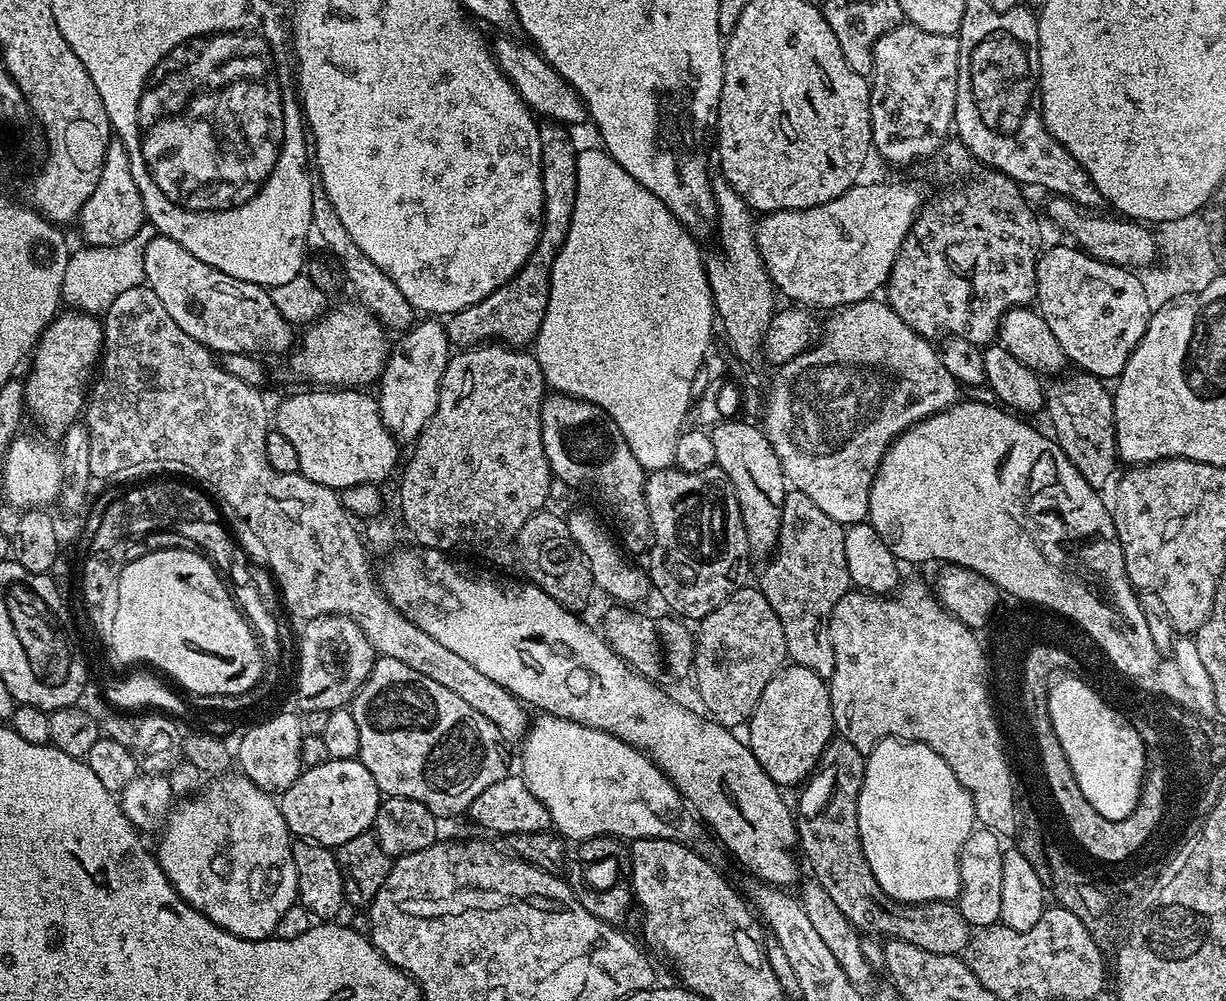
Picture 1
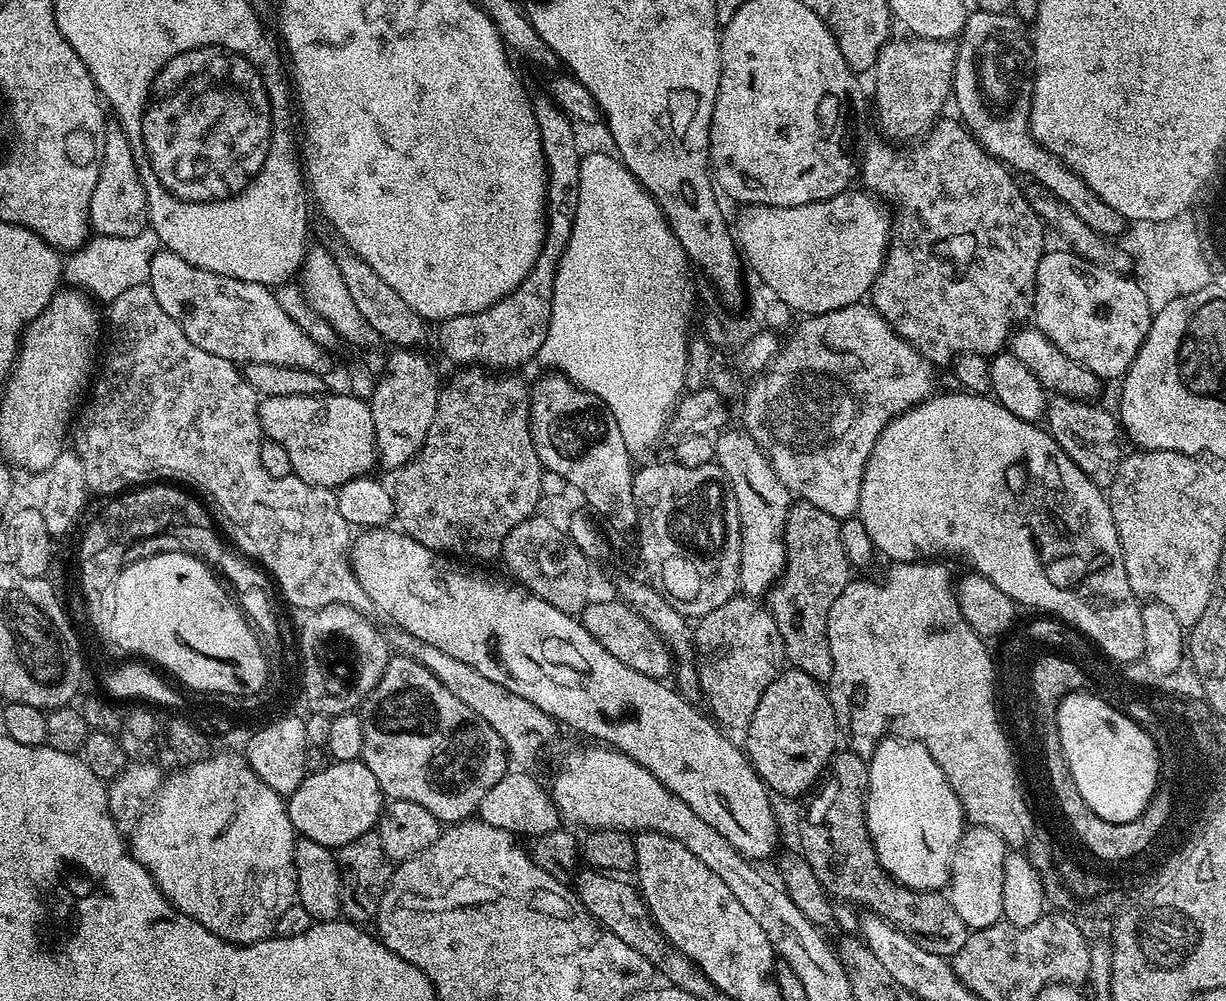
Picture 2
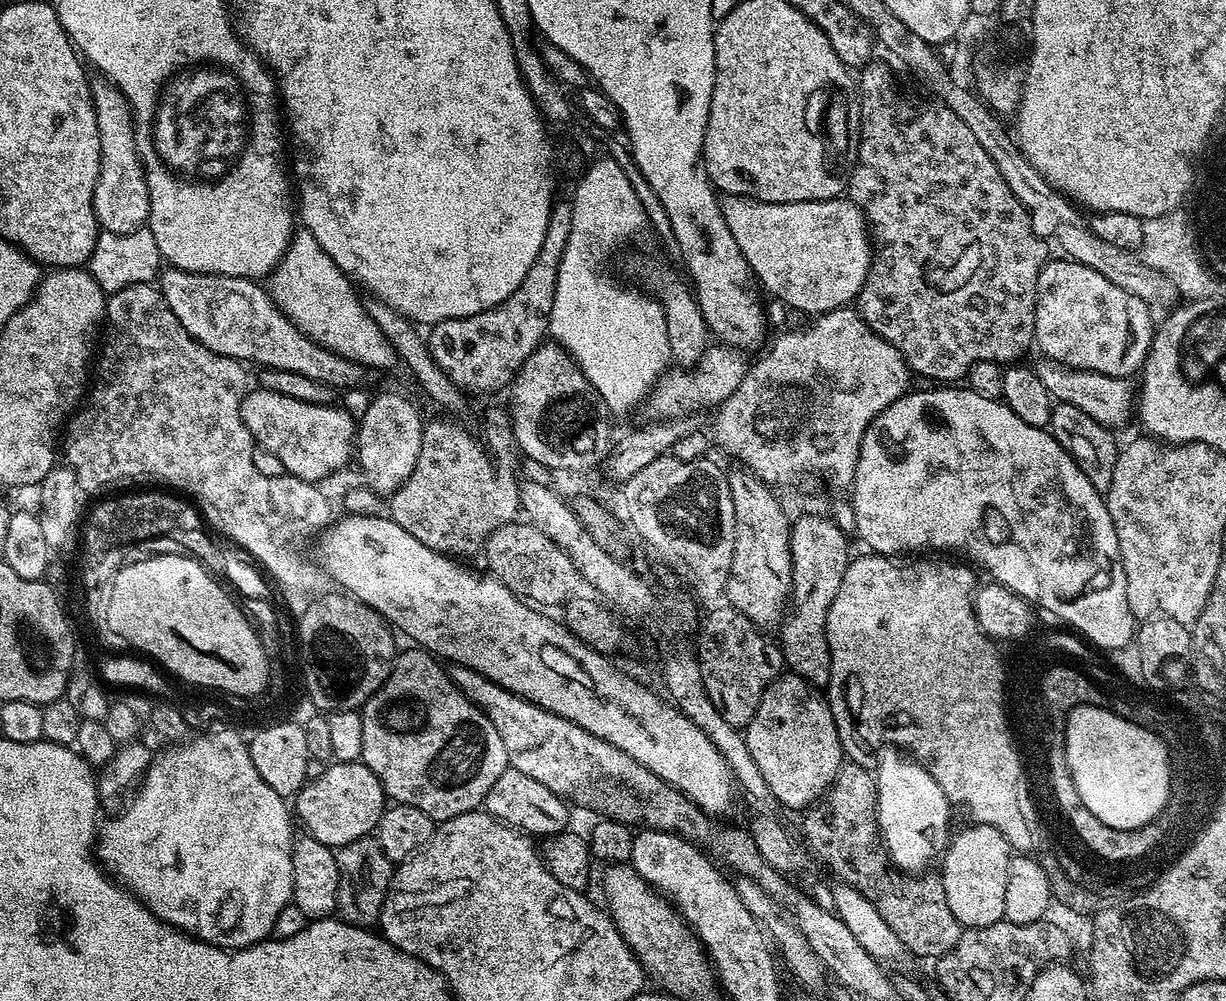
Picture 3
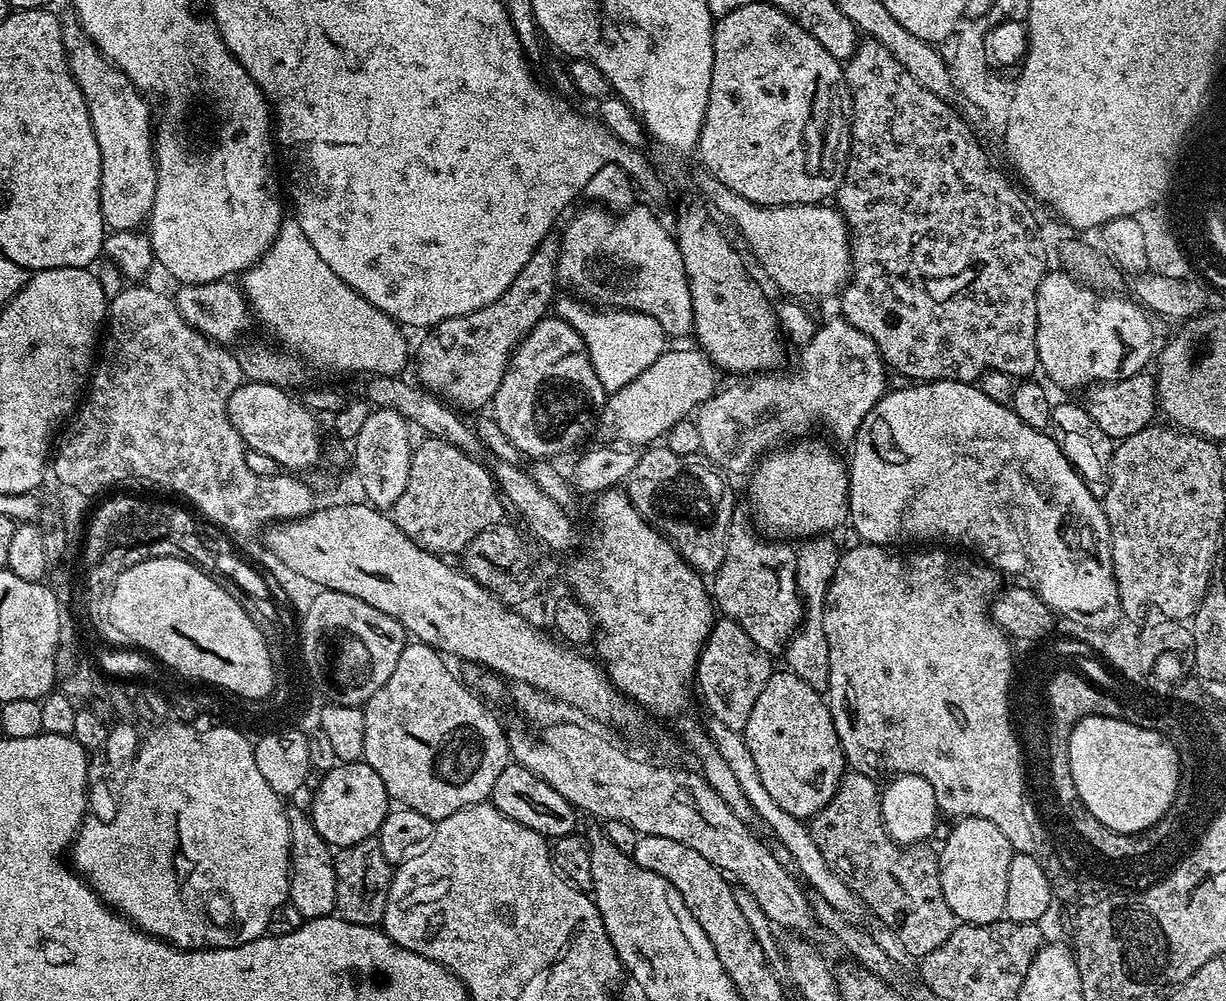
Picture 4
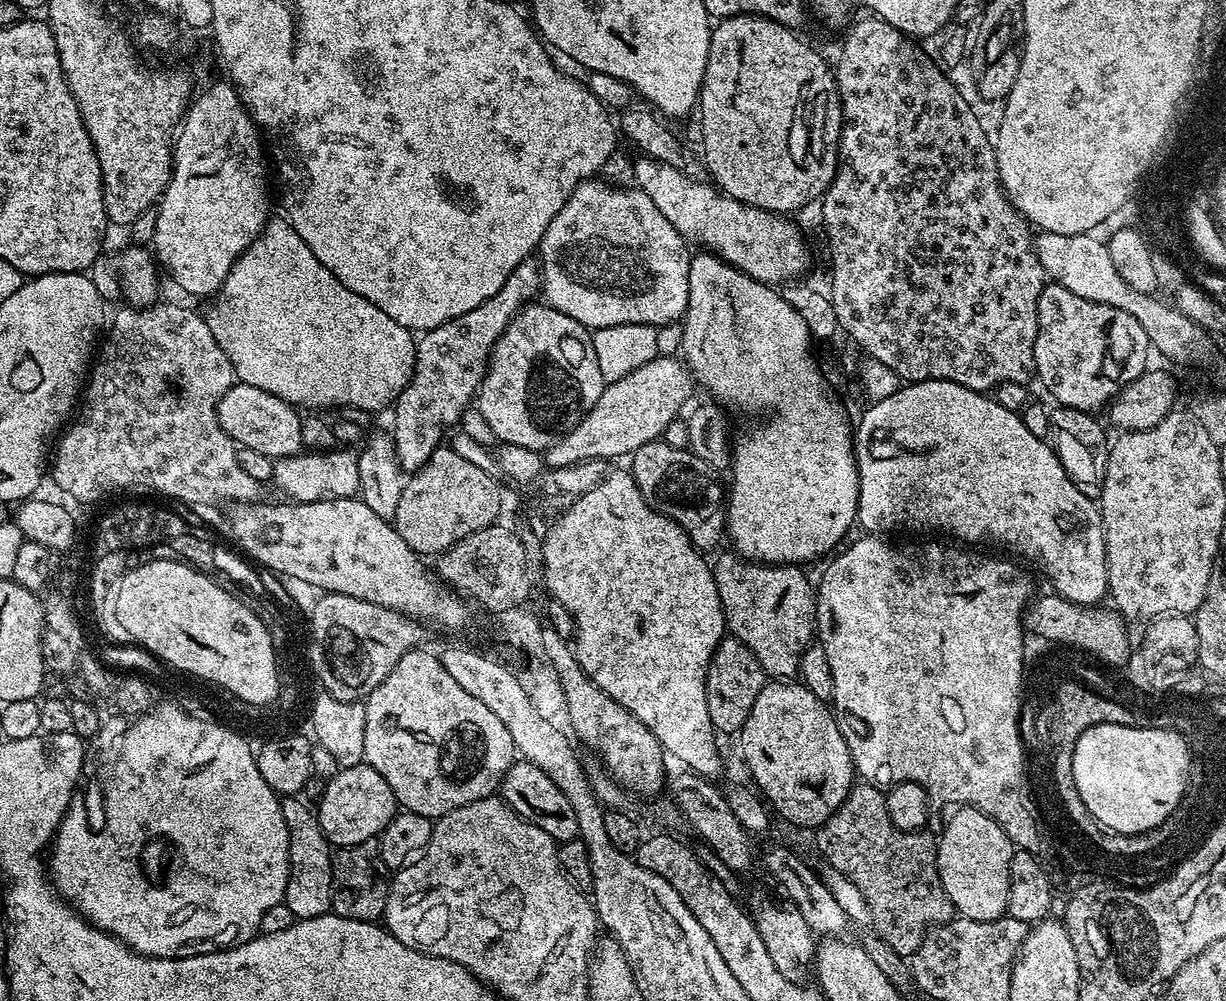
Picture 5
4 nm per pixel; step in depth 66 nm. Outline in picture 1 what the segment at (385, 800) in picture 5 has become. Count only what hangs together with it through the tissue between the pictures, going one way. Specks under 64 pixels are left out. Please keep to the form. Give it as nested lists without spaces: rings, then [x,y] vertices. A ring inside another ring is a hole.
[[[357,758],[328,760],[322,766],[304,768],[294,786],[279,793],[278,803],[293,837],[335,850],[342,846],[342,842],[358,838],[358,834],[375,825],[381,799],[382,793],[374,782],[374,774],[370,774]]]

